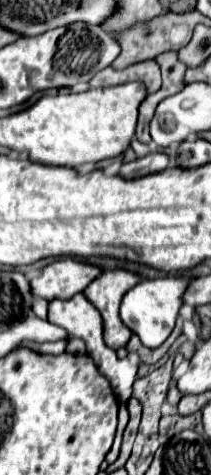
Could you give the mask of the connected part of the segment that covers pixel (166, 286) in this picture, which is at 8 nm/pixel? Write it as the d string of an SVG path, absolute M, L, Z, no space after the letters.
M167 276L167 278L155 278L155 280L143 280L135 284L121 302L121 320L141 338L141 342L147 348L157 348L161 346L167 336L171 334L175 326L177 312L181 308L181 296L189 284L189 278L177 278L177 276Z

